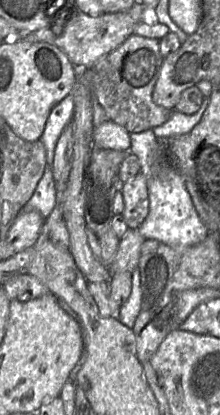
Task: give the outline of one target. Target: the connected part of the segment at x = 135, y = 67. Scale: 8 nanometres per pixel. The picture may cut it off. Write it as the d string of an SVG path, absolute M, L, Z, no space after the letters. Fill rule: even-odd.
M132 34L91 67L92 83L98 102L109 119L124 127L129 133L158 127L164 124L173 112L156 105L152 100L163 59L159 40Z

